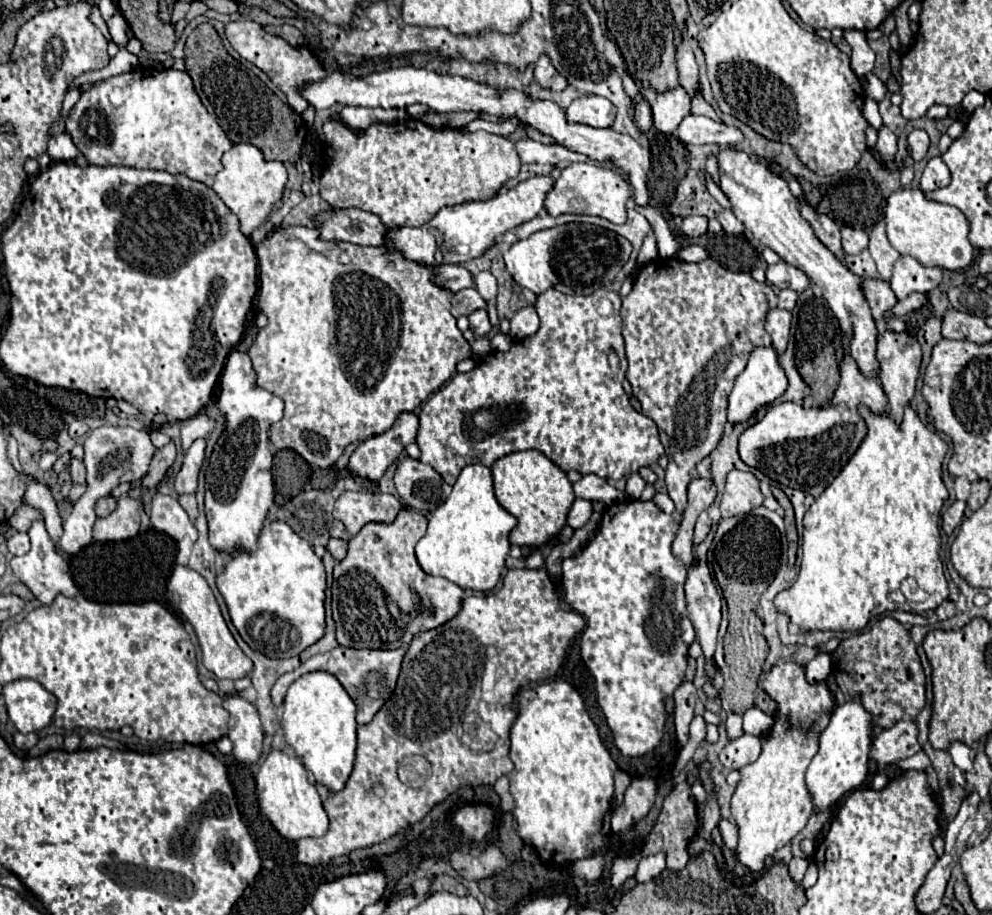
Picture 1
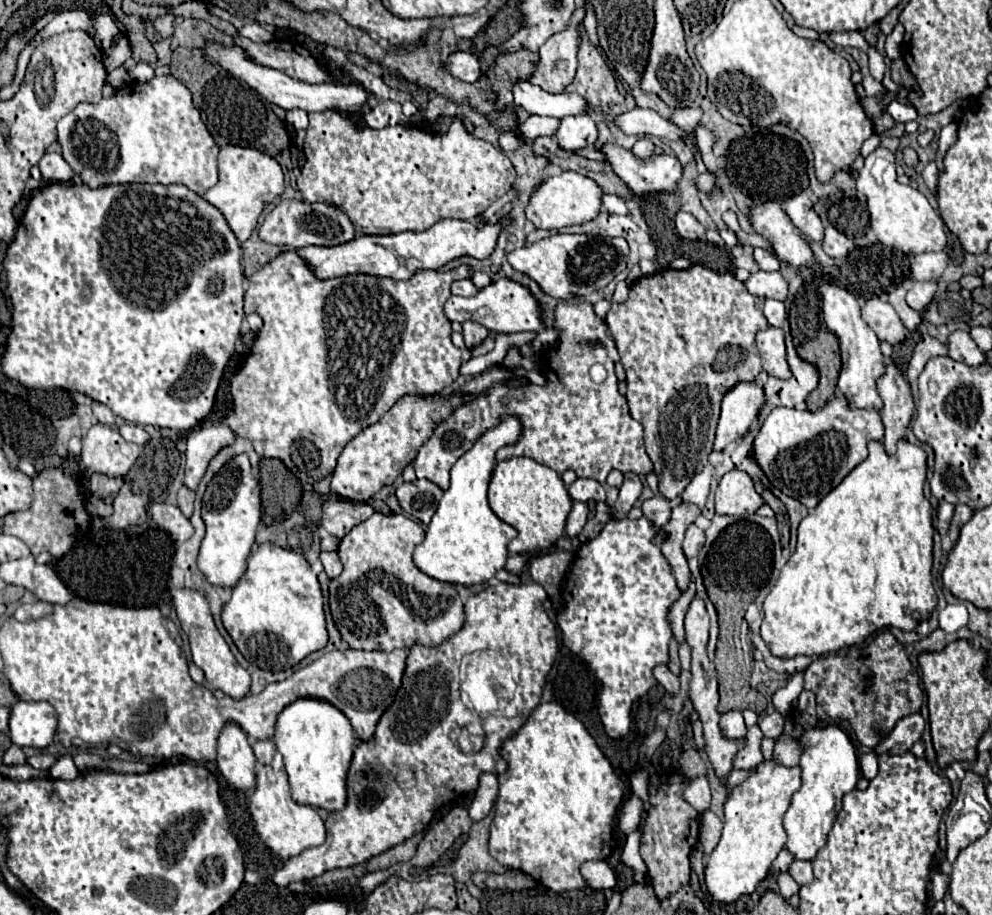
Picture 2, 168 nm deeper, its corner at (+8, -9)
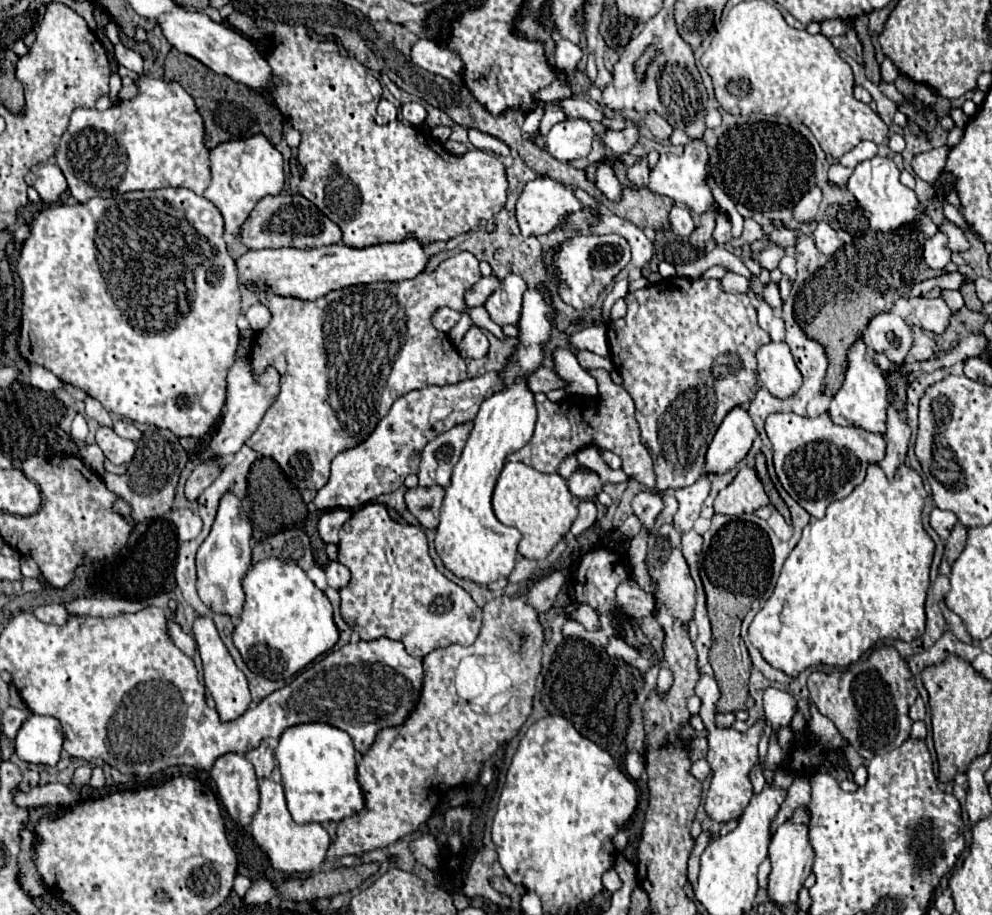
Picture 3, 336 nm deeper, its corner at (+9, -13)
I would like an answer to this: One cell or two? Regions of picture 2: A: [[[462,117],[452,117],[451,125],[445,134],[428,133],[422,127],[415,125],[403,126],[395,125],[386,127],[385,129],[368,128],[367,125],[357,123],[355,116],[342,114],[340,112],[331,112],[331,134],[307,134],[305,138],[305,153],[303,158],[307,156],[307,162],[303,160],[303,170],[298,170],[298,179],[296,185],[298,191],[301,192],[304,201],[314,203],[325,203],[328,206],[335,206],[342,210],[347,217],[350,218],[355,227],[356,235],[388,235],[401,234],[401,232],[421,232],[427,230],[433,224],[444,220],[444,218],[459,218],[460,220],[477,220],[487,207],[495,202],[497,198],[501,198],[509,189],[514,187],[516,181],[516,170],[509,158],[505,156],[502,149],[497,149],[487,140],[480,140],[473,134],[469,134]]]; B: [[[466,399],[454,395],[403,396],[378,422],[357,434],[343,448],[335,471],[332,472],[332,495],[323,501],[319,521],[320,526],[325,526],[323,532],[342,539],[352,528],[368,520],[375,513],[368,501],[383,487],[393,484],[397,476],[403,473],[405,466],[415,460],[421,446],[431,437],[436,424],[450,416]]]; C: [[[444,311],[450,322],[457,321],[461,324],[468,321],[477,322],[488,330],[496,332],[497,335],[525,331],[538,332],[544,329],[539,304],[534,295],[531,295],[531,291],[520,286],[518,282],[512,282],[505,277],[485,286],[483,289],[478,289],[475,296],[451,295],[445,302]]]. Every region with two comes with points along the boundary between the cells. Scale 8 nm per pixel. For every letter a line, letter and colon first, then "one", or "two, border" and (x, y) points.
A: one
B: two, border (332, 494), (338, 494), (352, 501), (365, 501), (367, 503)
C: one

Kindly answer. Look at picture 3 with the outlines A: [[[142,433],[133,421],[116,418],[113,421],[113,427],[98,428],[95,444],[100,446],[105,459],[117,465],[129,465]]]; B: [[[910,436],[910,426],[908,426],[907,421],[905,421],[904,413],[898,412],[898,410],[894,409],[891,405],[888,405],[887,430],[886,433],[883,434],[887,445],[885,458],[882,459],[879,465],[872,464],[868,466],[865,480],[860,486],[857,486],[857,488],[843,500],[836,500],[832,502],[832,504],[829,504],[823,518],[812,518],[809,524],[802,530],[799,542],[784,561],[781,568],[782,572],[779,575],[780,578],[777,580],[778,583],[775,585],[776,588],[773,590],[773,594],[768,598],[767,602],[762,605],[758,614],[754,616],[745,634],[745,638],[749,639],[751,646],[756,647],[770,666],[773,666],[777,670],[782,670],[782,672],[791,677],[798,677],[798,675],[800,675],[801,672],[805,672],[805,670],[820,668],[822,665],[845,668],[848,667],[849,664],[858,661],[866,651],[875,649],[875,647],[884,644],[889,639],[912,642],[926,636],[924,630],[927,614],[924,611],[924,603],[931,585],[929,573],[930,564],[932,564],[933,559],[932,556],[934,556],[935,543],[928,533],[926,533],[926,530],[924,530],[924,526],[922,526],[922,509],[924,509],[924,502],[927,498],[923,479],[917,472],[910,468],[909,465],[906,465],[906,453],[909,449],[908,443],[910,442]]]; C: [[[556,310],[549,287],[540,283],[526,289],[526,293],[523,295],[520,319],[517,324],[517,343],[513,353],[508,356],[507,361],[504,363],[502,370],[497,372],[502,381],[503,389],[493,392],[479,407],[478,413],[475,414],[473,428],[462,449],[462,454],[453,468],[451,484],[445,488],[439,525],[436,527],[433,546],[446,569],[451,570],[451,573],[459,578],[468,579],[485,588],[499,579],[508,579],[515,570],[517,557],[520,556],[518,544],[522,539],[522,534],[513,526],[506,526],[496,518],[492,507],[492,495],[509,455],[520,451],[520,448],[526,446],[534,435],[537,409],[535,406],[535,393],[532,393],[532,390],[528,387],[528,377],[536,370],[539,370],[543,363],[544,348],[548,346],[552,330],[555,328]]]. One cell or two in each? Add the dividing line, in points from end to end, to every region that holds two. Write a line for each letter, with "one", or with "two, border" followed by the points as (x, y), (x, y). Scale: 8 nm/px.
A: two, border (113, 427), (119, 435), (136, 443)
B: two, border (879, 464), (879, 468), (889, 478), (893, 477), (894, 472), (901, 465), (905, 465)
C: one

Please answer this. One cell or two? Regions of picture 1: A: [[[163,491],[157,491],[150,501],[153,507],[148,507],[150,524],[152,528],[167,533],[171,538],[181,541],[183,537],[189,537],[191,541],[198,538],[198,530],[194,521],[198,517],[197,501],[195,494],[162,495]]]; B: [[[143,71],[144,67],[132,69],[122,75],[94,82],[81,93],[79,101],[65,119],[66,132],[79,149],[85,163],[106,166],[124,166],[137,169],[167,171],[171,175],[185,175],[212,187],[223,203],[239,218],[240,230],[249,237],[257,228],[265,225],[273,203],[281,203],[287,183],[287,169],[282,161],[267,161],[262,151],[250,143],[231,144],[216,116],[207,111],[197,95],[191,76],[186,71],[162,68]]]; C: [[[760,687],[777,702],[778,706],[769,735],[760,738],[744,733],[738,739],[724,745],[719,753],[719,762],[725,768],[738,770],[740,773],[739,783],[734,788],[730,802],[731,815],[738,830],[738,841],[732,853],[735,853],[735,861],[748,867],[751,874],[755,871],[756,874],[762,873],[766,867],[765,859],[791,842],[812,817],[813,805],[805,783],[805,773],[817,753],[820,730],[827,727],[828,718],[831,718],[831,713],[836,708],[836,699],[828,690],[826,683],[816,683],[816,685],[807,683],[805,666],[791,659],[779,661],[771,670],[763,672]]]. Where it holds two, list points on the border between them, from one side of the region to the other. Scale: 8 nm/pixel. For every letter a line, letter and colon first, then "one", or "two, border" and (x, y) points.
A: two, border (177, 496), (178, 502), (193, 521)
B: two, border (232, 144), (221, 156), (222, 168), (214, 177), (212, 186)
C: two, border (760, 738), (761, 747), (758, 756), (737, 769)

